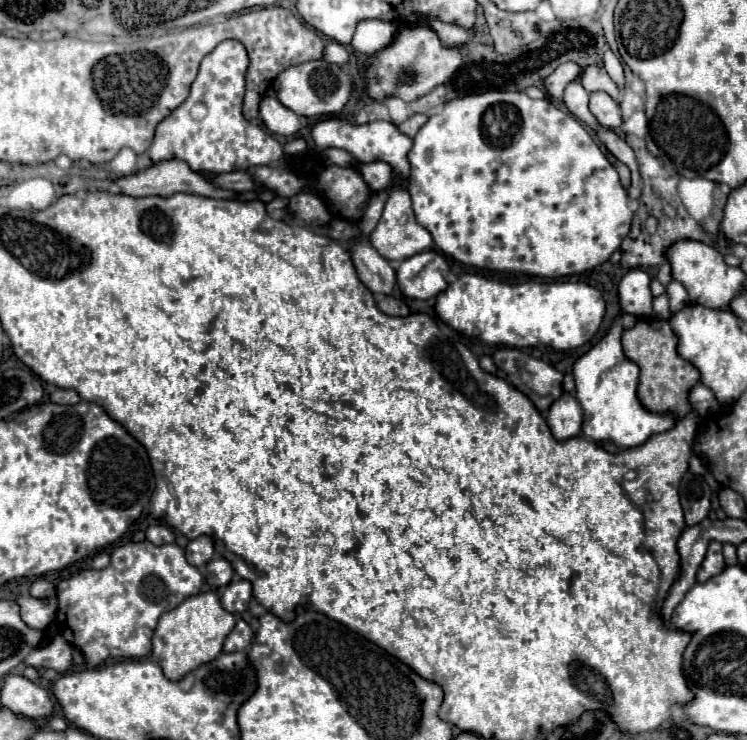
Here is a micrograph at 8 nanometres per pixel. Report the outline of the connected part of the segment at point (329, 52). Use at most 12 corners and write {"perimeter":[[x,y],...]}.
{"perimeter":[[339,42],[325,44],[325,62],[345,64],[347,50]]}

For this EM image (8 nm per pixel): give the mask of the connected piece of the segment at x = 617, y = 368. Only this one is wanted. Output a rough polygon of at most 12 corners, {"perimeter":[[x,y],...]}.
{"perimeter":[[633,314],[573,364],[583,434],[621,448],[673,428],[637,400]]}

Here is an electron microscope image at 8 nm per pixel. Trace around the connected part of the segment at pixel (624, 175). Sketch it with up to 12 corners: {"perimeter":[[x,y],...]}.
{"perimeter":[[605,152],[609,162],[619,172],[621,184],[629,188],[629,168],[611,152]]}

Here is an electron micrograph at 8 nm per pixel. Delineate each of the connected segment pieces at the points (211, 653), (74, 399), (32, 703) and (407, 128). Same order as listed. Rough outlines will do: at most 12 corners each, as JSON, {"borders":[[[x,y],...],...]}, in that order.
{"borders":[[[201,592],[165,612],[151,660],[177,682],[217,658],[235,616]],[[57,388],[49,398],[57,404],[77,404],[81,396],[75,390]],[[17,674],[1,702],[13,714],[43,720],[55,710],[47,688]],[[415,114],[397,124],[405,136],[413,138],[425,122],[425,114]]]}

